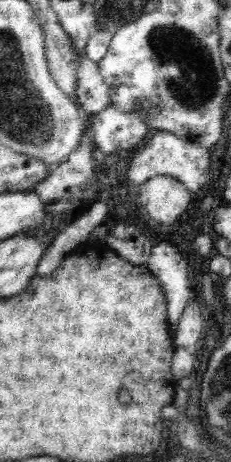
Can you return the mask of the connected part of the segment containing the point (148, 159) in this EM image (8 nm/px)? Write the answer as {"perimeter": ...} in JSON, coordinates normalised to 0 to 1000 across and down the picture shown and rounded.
{"perimeter":[[[706,281],[658,286],[645,301],[628,305],[628,314],[584,323],[550,351],[554,366],[541,381],[554,381],[580,398],[610,400],[675,379],[732,379],[801,398],[831,418],[861,413],[896,396],[905,374],[922,364],[905,323],[810,297],[775,297],[749,286]]]}

